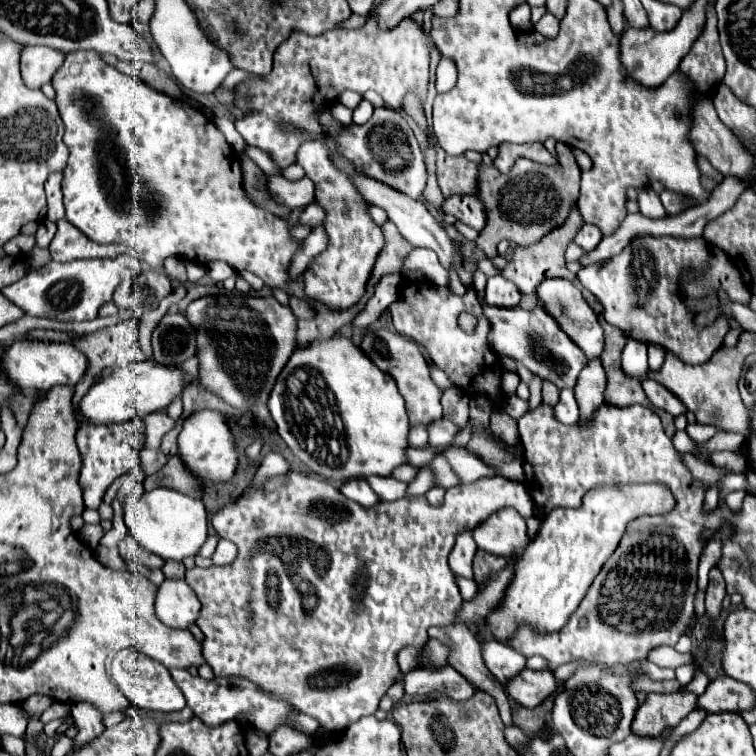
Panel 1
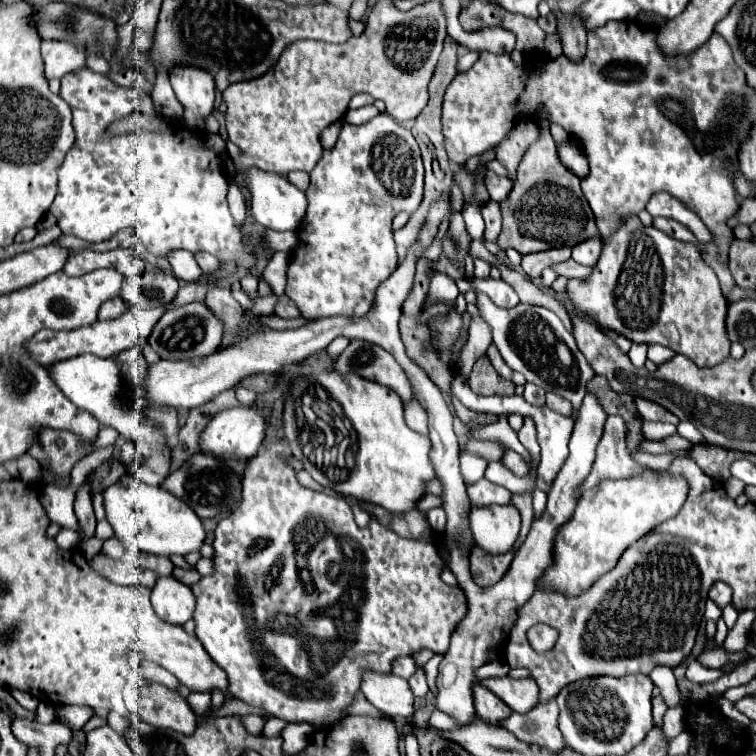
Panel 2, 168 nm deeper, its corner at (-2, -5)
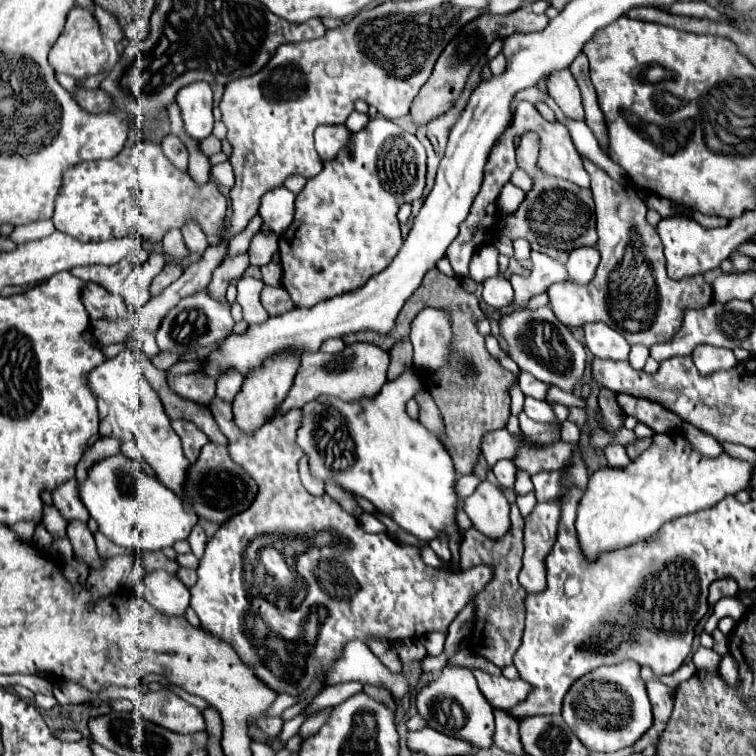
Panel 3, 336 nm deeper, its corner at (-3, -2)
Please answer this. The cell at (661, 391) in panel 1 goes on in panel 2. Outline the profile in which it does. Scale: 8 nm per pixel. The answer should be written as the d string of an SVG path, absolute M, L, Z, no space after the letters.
M636 398L636 410L642 416L642 420L670 422L674 426L678 426L678 422L680 422L680 420L676 420L676 416L672 416L672 412L668 412L666 408L660 408L658 404L652 404L650 400L644 400L644 398Z

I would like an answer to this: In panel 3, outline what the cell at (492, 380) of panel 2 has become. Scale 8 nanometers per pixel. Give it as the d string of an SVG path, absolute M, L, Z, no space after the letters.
M437 267L427 271L421 287L409 297L407 305L403 305L399 317L397 317L397 327L393 331L393 335L389 337L379 337L377 333L357 333L357 335L349 335L345 337L345 343L353 343L353 341L371 341L375 345L379 345L385 351L391 351L391 347L409 335L409 327L413 317L425 309L425 307L441 307L451 311L453 317L453 333L455 333L455 341L453 341L453 355L451 361L439 369L437 373L431 373L427 377L427 387L429 393L433 395L443 419L445 419L445 445L451 451L455 469L459 475L469 475L473 471L475 459L479 455L479 445L481 445L481 437L485 431L493 431L493 429L501 429L507 425L509 419L509 389L517 383L517 375L513 375L511 371L503 369L485 349L485 339L483 335L477 333L477 327L473 323L473 317L485 317L479 301L473 293L465 291L461 287L459 281L443 275Z

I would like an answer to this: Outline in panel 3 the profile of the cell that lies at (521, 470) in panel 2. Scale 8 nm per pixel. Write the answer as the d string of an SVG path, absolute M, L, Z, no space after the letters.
M517 469L517 479L515 479L515 493L517 495L525 495L533 491L533 483L531 483L531 475L523 469Z

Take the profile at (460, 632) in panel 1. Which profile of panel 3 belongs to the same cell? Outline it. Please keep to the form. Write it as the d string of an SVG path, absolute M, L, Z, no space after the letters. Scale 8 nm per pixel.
M493 711L495 713L495 733L493 733L493 745L507 753L523 755L523 745L519 741L519 729L515 717L509 717L505 711Z

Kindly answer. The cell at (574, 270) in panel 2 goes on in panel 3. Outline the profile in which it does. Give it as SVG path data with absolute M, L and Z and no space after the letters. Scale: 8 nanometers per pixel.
M533 251L530 258L533 261L531 275L525 277L525 279L521 275L513 275L509 279L511 285L513 285L513 289L515 289L515 301L513 301L513 307L515 309L525 307L527 299L539 295L549 285L559 283L559 281L565 281L565 265L563 263L555 261L549 255L537 253L537 251Z

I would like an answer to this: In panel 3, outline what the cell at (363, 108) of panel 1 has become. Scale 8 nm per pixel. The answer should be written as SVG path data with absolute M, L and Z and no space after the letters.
M353 111L353 113L349 115L349 119L345 121L345 125L347 125L347 129L349 129L351 133L355 133L355 131L361 131L361 129L367 125L367 121L369 121L369 117L367 117L365 113Z

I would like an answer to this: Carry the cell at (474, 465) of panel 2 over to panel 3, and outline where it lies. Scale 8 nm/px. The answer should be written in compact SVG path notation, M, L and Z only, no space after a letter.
M497 429L495 433L485 433L485 445L481 445L481 455L485 457L487 465L493 467L499 459L513 459L521 441L535 445L529 437L517 439L507 429Z

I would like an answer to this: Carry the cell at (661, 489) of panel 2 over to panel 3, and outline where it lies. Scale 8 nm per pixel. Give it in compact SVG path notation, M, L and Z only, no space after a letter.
M681 433L655 435L653 445L639 459L635 459L631 465L627 465L623 469L601 467L599 471L595 471L591 475L587 491L581 497L583 505L579 501L577 521L575 521L577 537L579 537L579 545L581 545L585 561L587 563L591 563L593 559L597 561L597 557L605 551L629 547L637 541L643 541L643 539L651 537L653 533L657 533L663 523L677 519L681 515L699 511L699 509L713 507L725 495L735 495L741 489L747 489L751 473L753 473L753 465L739 461L739 459L733 459L731 455L719 455L715 459L701 457L697 451L693 451L689 447L689 443L683 439Z

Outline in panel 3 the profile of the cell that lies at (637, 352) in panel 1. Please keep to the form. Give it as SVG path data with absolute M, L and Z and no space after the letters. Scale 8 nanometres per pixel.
M633 345L631 353L629 353L629 363L635 369L643 369L647 357L649 357L649 347L645 347L645 345Z

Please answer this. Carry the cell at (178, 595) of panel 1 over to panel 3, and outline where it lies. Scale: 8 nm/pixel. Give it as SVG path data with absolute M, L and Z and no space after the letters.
M153 571L145 575L145 601L159 609L161 613L169 617L181 617L185 615L189 607L189 587L179 581L175 575L169 575L167 571Z

